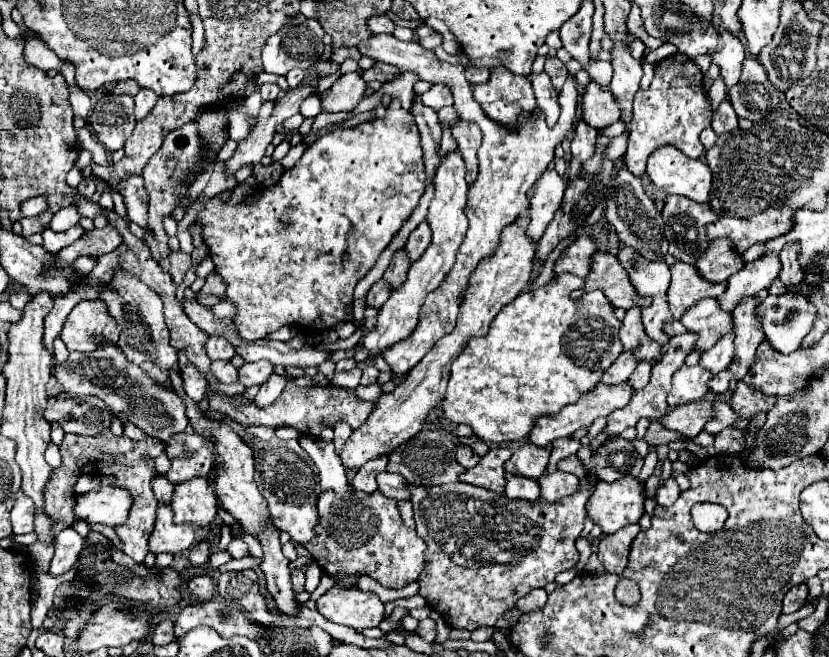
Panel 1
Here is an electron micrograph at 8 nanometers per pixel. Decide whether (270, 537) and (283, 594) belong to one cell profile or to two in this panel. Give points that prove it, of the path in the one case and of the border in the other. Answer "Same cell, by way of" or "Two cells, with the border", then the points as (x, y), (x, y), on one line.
Same cell, by way of (284, 594)

